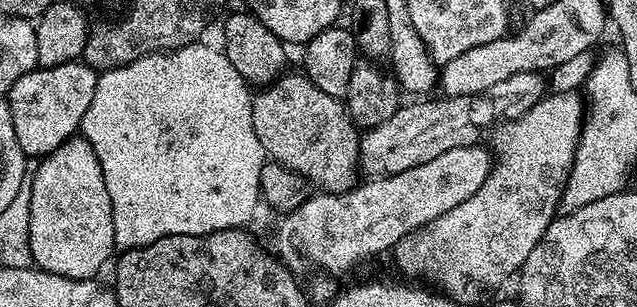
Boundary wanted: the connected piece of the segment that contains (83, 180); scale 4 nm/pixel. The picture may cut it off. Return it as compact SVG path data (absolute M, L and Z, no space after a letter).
M75 135L69 140L63 142L62 145L56 147L51 153L47 153L45 157L37 162L38 170L33 170L31 179L31 207L30 207L30 251L32 262L37 268L42 269L45 273L52 275L60 275L68 279L80 279L81 281L88 281L97 278L98 272L102 269L102 264L113 258L116 253L116 246L114 243L114 224L112 223L112 203L108 199L108 191L104 183L104 175L102 168L98 162L98 157L92 151L92 147L81 136Z

